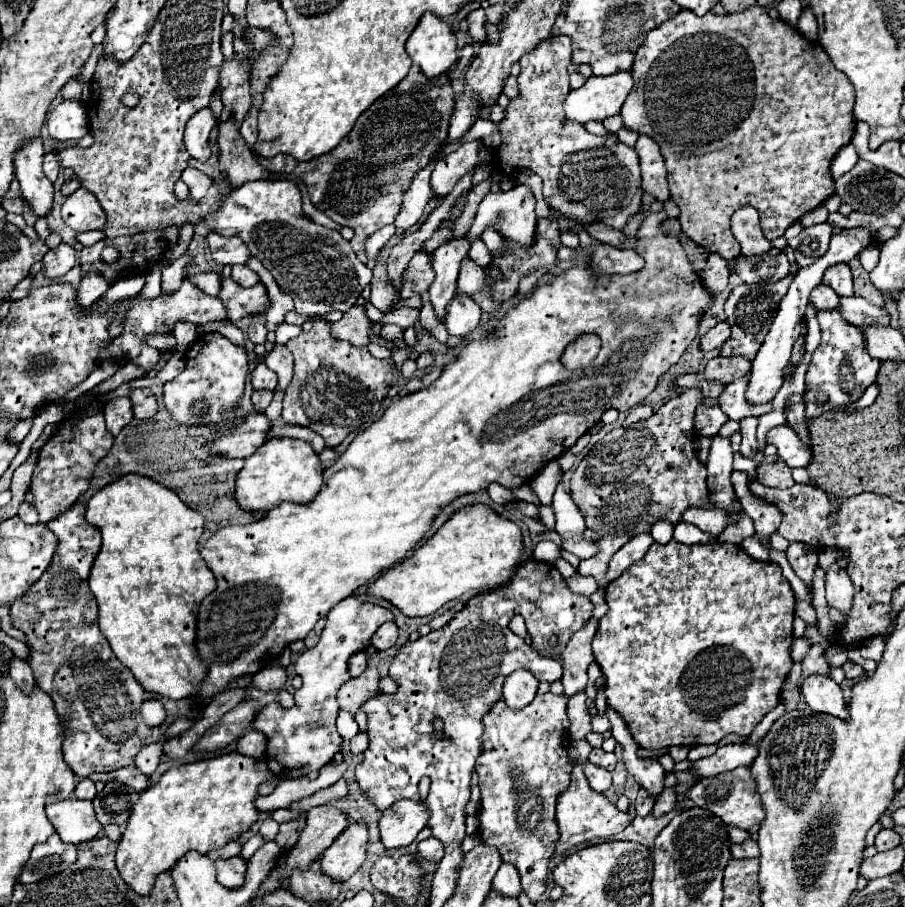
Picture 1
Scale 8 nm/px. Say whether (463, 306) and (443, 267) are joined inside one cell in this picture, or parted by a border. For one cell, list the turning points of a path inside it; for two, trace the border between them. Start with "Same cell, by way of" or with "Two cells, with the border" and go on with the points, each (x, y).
Two cells, with the border (445, 322), (445, 320), (447, 319), (448, 305), (450, 305), (452, 299), (457, 294)

